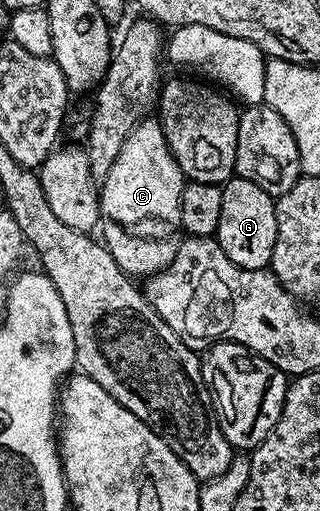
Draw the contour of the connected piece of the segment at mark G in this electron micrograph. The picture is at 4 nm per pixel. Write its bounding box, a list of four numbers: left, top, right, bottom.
[214,175,278,269]

